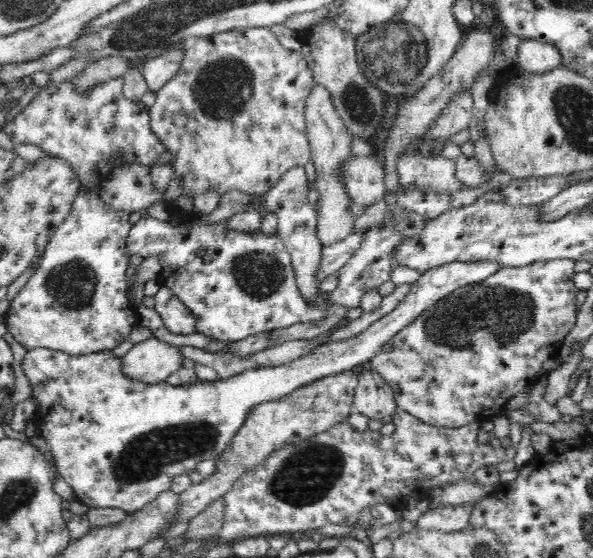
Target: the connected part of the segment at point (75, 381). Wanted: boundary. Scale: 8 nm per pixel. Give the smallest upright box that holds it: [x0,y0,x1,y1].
[22,262,500,513]

